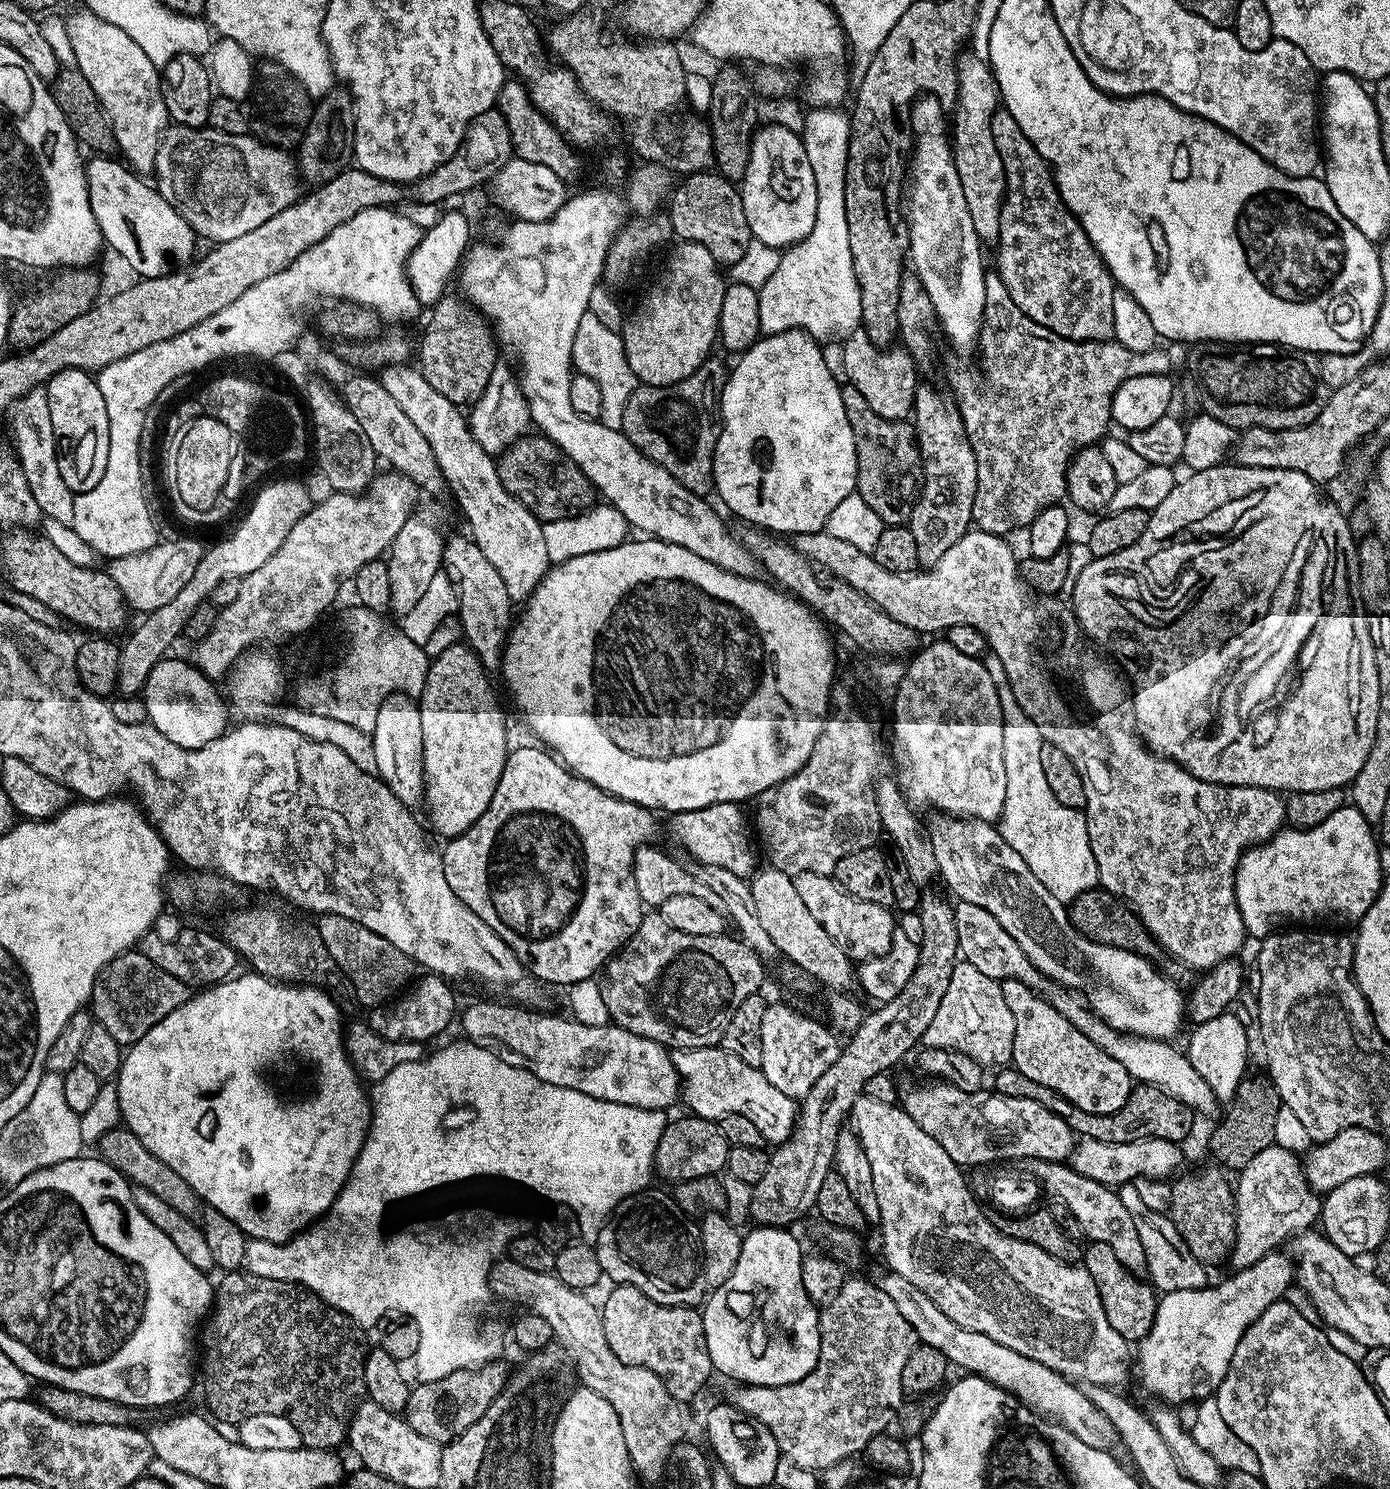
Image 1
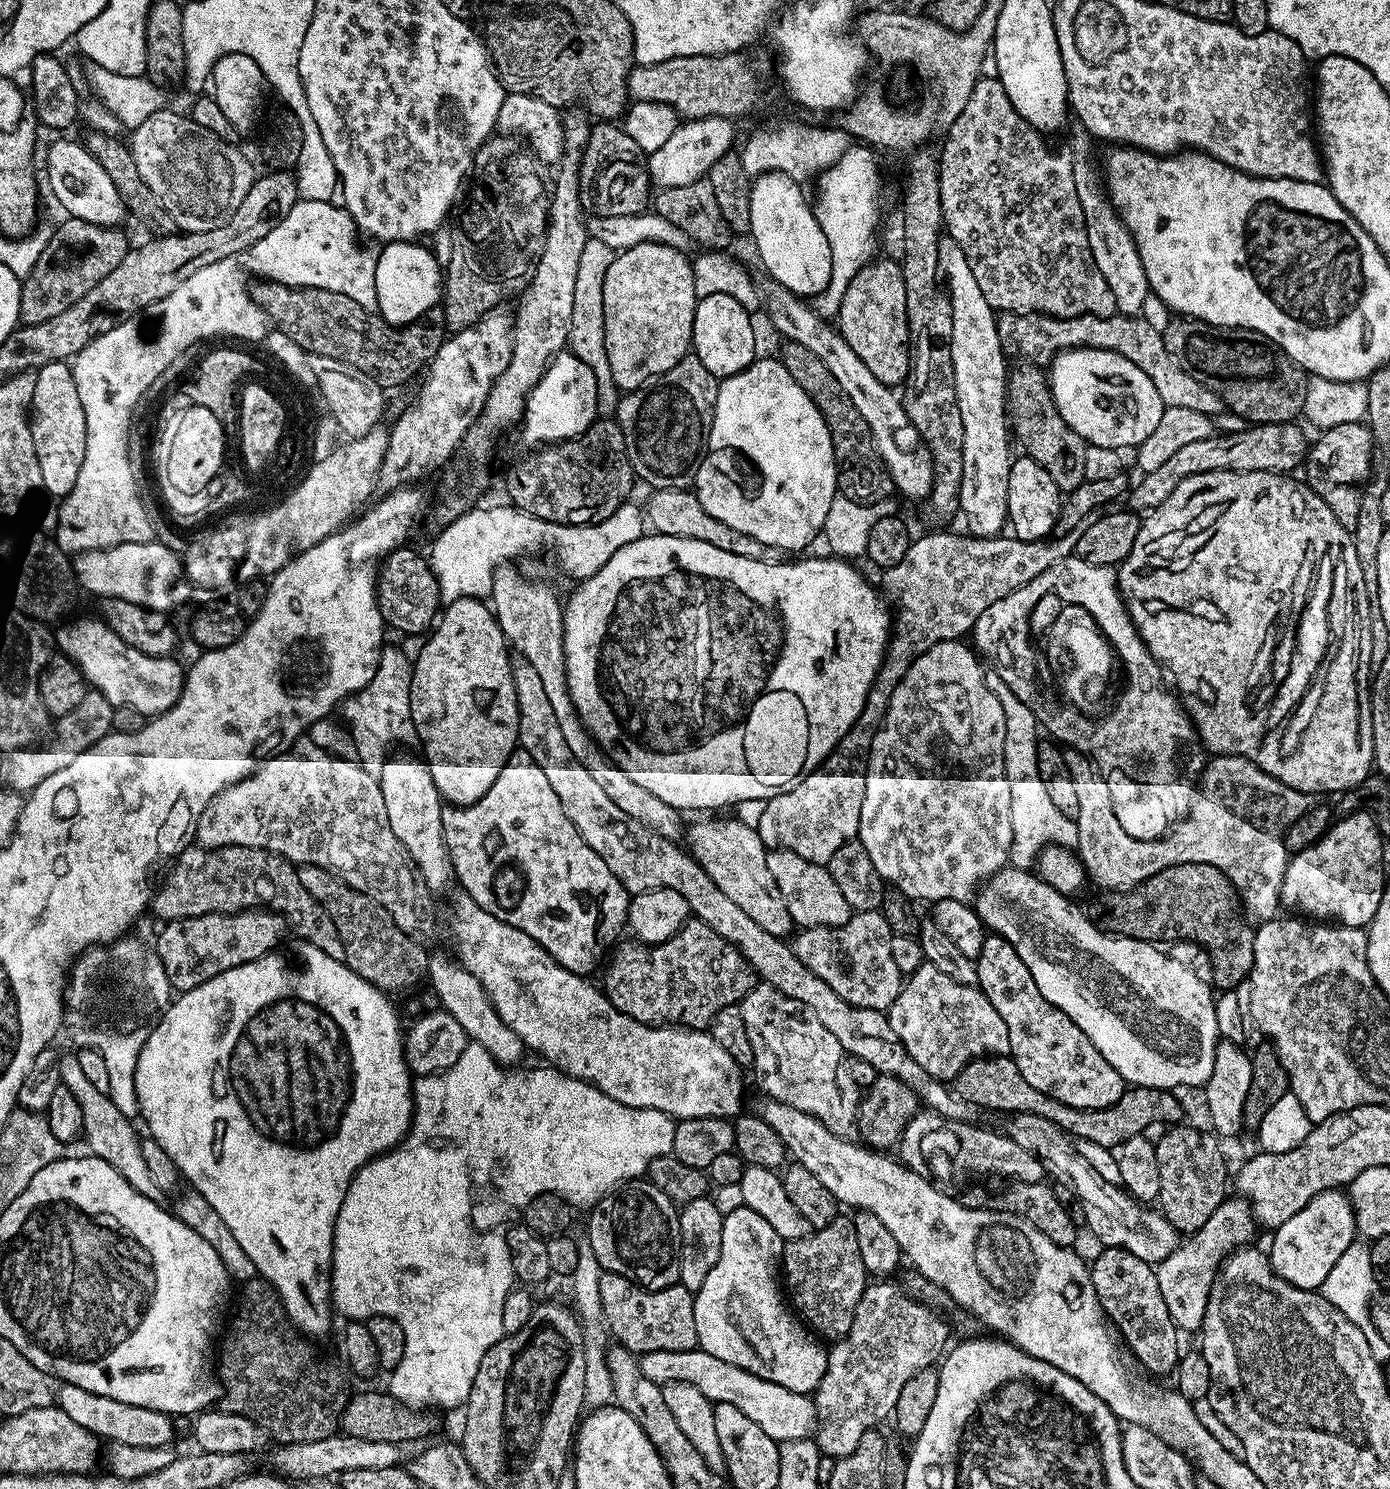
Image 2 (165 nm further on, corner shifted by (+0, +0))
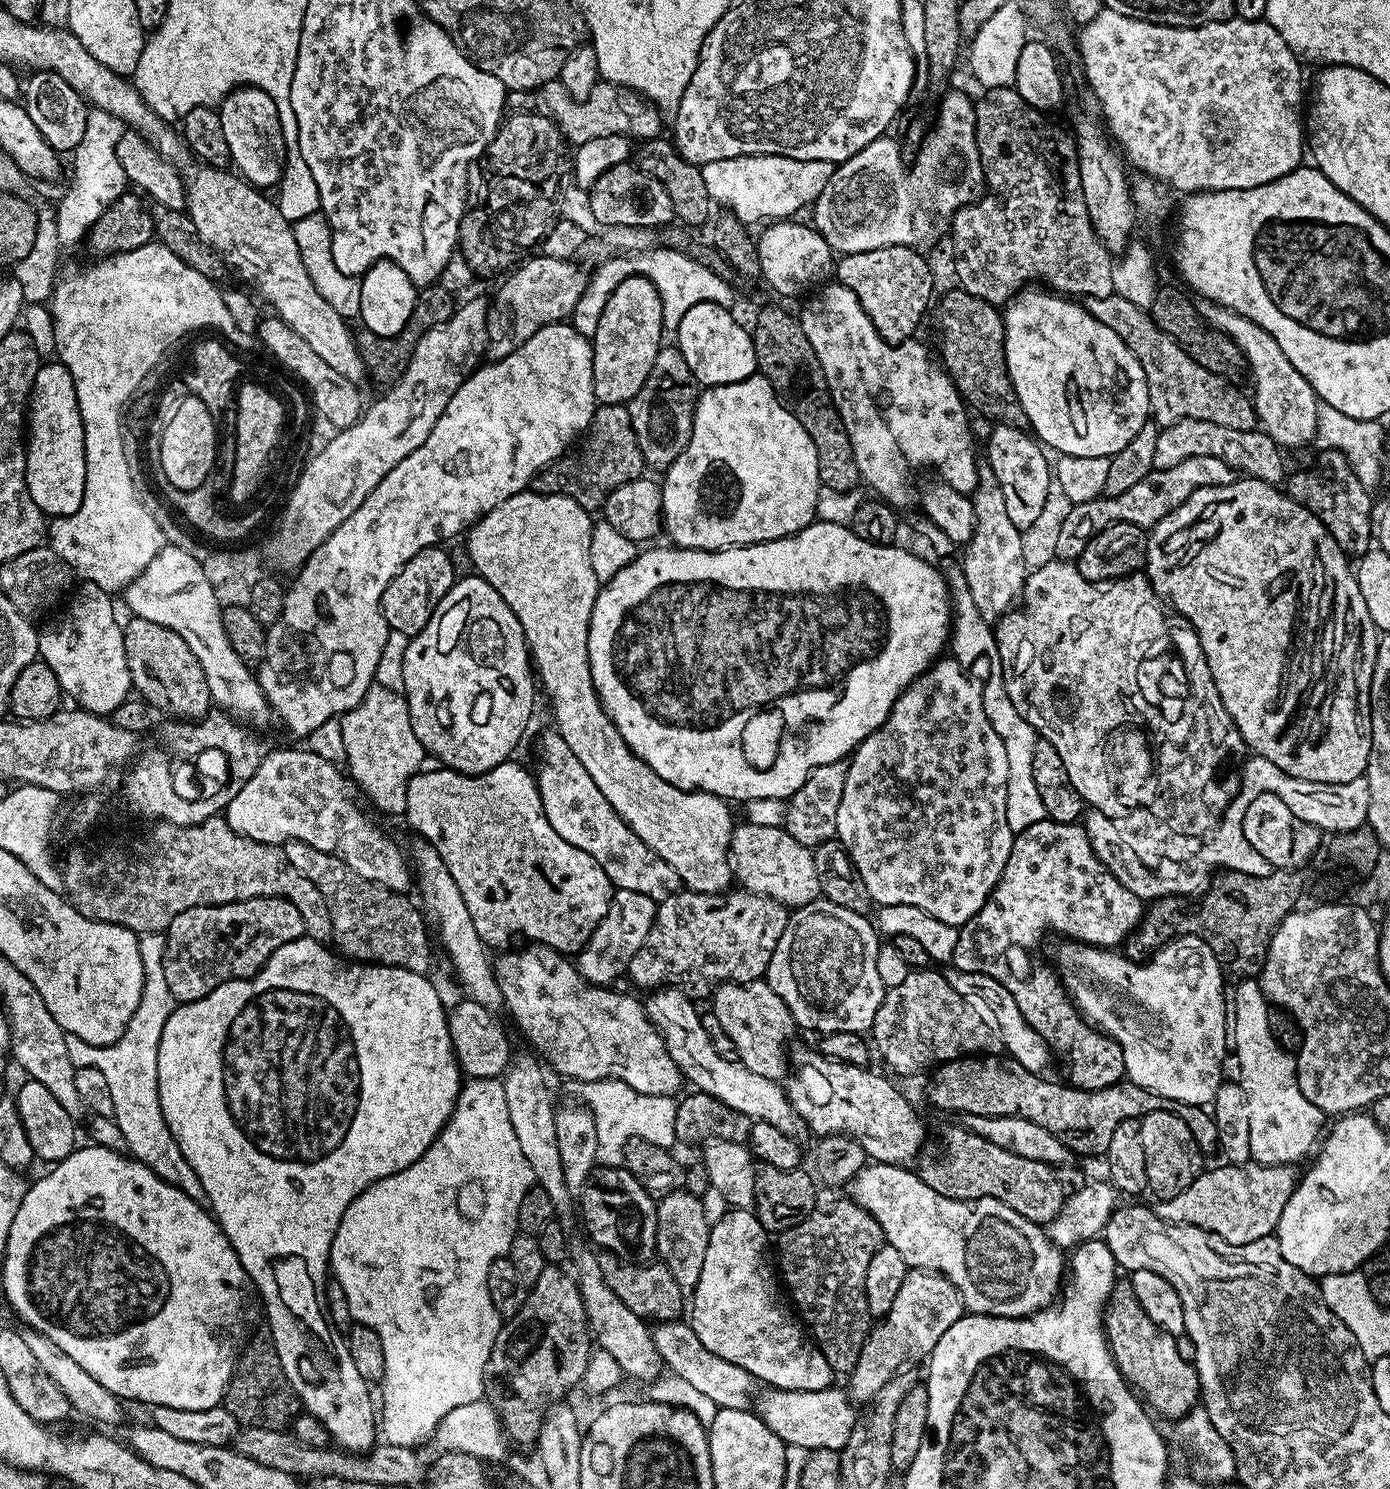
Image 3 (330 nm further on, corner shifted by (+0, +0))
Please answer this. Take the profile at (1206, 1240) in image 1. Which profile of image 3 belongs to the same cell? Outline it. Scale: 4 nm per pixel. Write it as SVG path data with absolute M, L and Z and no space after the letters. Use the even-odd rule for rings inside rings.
M1154 1110L1139 1119L1142 1130L1142 1147L1146 1153L1146 1178L1148 1188L1157 1192L1157 1197L1177 1196L1194 1178L1205 1171L1205 1153L1201 1152L1198 1142L1194 1142L1194 1134L1190 1134L1190 1126L1182 1122L1179 1111Z

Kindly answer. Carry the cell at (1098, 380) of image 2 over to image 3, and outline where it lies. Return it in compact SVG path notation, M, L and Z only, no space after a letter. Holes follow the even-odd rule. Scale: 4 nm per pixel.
M1024 290L1013 296L1002 312L1006 370L1010 382L1014 386L1014 394L1018 394L1018 402L1024 411L1027 427L1031 429L1041 445L1047 446L1053 453L1056 451L1056 454L1060 456L1077 456L1078 458L1102 458L1106 456L1111 458L1114 454L1118 454L1118 450L1122 450L1122 446L1126 446L1126 442L1130 442L1130 438L1134 438L1134 434L1138 434L1138 430L1142 430L1144 424L1149 423L1150 393L1146 374L1142 370L1138 358L1134 358L1134 354L1126 346L1126 342L1122 342L1122 338L1118 338L1118 334L1114 334L1114 330L1110 330L1110 326L1102 326L1102 322L1098 322L1098 318L1094 318L1086 311L1083 303L1051 290L1040 290L1044 292L1028 291L1032 290Z

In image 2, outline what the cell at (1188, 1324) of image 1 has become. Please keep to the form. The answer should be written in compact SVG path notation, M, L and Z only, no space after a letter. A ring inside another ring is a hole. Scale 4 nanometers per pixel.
M1340 1190L1318 1194L1310 1198L1310 1202L1294 1214L1294 1218L1286 1218L1273 1236L1276 1237L1272 1240L1270 1251L1272 1269L1295 1288L1319 1290L1322 1282L1326 1282L1326 1274L1334 1270L1334 1262L1338 1262L1338 1258L1342 1258L1343 1252L1357 1239L1352 1203Z

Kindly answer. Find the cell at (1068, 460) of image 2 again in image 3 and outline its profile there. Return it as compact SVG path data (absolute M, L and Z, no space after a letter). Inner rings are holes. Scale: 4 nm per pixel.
M959 286L953 287L953 289L953 292L948 292L941 298L940 305L938 305L939 300L935 305L935 308L937 307L936 324L940 327L940 356L938 352L939 363L942 365L944 371L948 373L949 378L952 379L953 384L956 385L957 390L960 391L960 397L964 399L964 403L969 409L975 410L975 408L977 408L982 415L989 416L989 418L992 419L992 422L1012 424L1016 428L1024 428L1026 424L1024 411L1018 402L1018 394L1014 394L1014 386L1010 382L1008 371L1006 370L1006 358L1004 357L1004 318L1001 309L997 307L997 305L987 304L982 298L974 297L974 295L964 292Z

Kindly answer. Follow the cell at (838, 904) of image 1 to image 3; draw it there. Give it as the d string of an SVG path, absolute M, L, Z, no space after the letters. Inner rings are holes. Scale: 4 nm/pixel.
M740 822L732 830L730 863L734 880L743 891L769 896L789 910L821 899L818 870L814 866L813 849L798 842L782 826L758 826Z

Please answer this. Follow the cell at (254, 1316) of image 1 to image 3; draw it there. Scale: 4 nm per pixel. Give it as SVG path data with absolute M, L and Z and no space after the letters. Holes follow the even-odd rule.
M261 1330L254 1336L245 1343L240 1358L236 1361L236 1372L224 1391L222 1407L230 1410L230 1414L234 1414L234 1418L243 1427L287 1429L298 1415L296 1391L290 1386L282 1370L282 1362L278 1358L271 1335Z

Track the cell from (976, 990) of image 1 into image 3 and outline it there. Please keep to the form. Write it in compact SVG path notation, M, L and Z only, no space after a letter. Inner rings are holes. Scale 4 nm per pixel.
M909 971L906 982L885 991L882 1006L878 1006L878 1014L874 1014L871 1043L900 1076L912 1076L923 1068L931 1070L960 1056L1004 1052L998 1030L974 1010L971 1001L950 986L943 971L932 971Z

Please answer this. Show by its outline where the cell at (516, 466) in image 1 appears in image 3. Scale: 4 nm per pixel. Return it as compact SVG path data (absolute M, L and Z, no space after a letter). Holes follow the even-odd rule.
M601 404L578 443L569 447L558 459L551 460L537 474L534 488L545 496L574 498L578 506L600 510L615 488L631 480L641 479L645 472L644 455L638 446L627 407L623 404Z

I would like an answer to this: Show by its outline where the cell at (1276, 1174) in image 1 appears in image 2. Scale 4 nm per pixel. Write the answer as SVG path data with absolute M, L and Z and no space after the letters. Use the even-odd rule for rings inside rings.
M1226 1198L1210 1214L1206 1226L1202 1230L1191 1233L1185 1242L1177 1243L1176 1249L1155 1265L1158 1287L1162 1289L1162 1299L1166 1302L1166 1310L1170 1310L1170 1318L1181 1333L1199 1333L1202 1322L1209 1315L1208 1295L1216 1274L1222 1267L1222 1261L1229 1254L1253 1243L1252 1235L1258 1231L1254 1223L1252 1208L1243 1198Z

